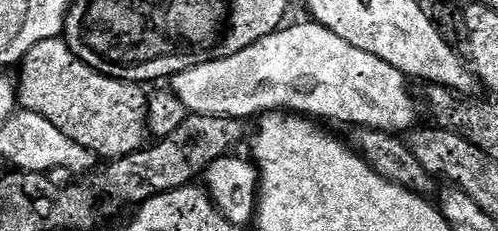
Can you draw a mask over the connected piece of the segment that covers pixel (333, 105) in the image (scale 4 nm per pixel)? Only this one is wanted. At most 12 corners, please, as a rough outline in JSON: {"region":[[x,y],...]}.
{"region":[[319,22],[169,79],[189,113],[399,136],[406,75]]}

